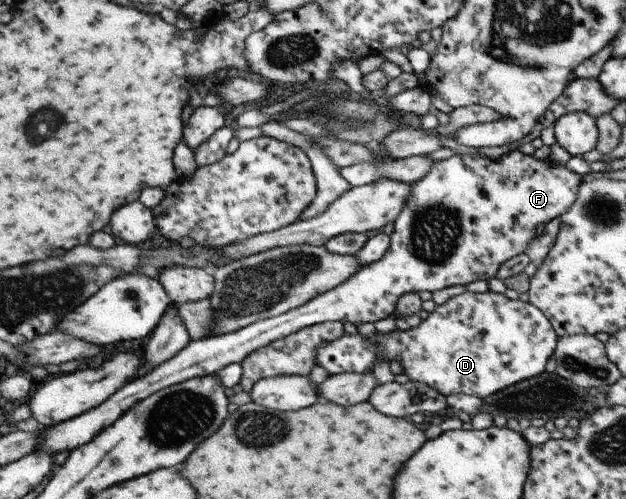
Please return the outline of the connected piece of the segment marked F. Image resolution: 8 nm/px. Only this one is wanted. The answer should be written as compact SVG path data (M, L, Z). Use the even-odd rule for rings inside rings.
M520 150L504 154L496 160L486 152L476 155L457 154L445 160L437 160L428 176L424 176L420 182L413 182L412 194L406 201L402 214L395 222L390 248L382 260L364 266L359 274L352 276L348 282L313 298L302 308L295 308L282 316L255 322L236 332L190 341L190 344L187 344L186 348L178 352L174 358L166 360L158 368L154 368L146 375L140 375L126 386L122 386L102 406L85 412L77 419L45 427L45 432L40 434L40 444L38 444L36 452L59 454L66 451L71 453L76 448L92 442L95 436L112 426L138 402L146 400L148 396L156 394L159 390L196 377L216 374L232 363L242 363L250 353L272 344L274 340L294 334L302 328L326 321L350 322L354 326L366 322L373 323L394 316L398 303L405 294L422 290L433 293L450 287L466 286L476 280L488 282L497 276L498 271L508 260L528 251L530 242L534 240L534 236L537 236L538 226L547 225L551 220L562 217L574 206L582 182L582 176L572 172L570 168L566 168L566 165L558 166L548 159L536 160L534 156L526 155Z

